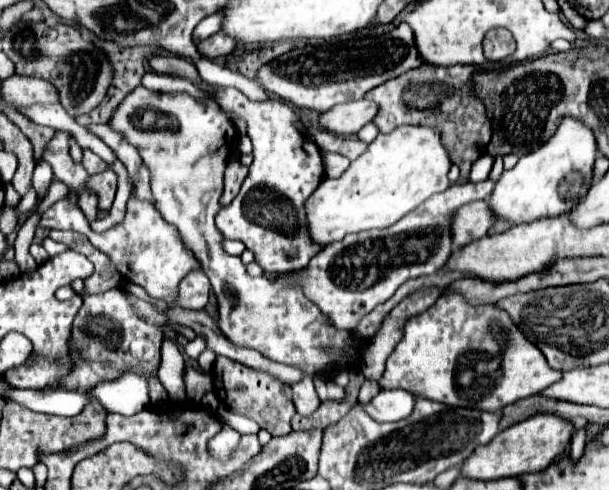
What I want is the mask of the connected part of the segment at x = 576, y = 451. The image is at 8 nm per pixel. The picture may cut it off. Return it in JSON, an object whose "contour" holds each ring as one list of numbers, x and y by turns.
{"contour":[[577,430,569,446,569,456,577,462,583,456,583,450,585,450,585,430]]}

